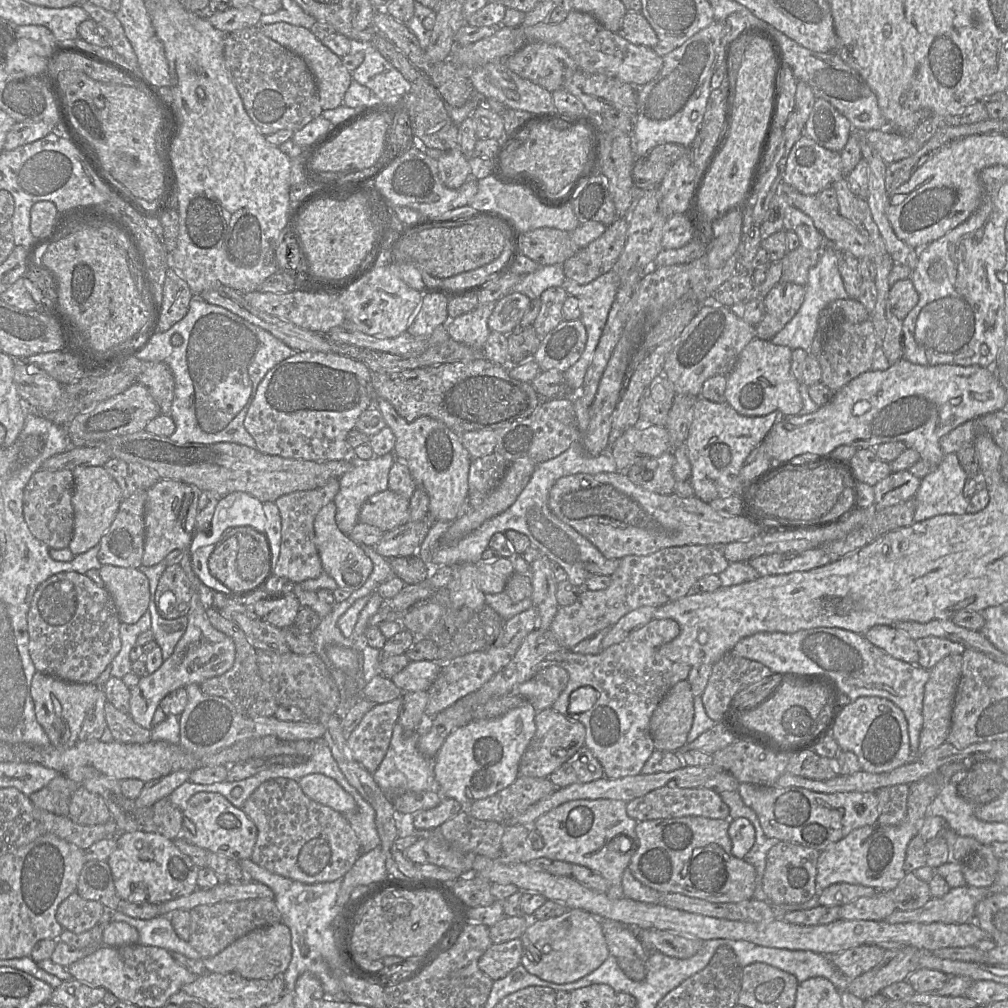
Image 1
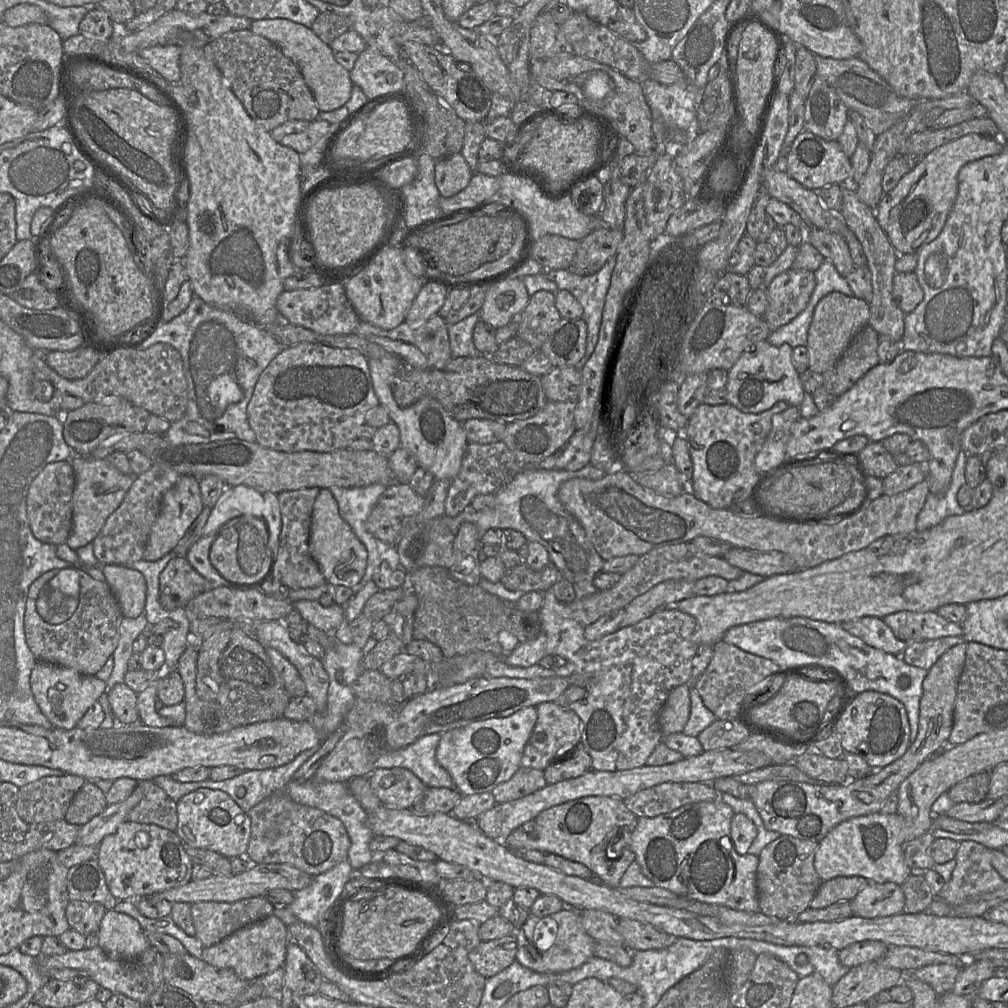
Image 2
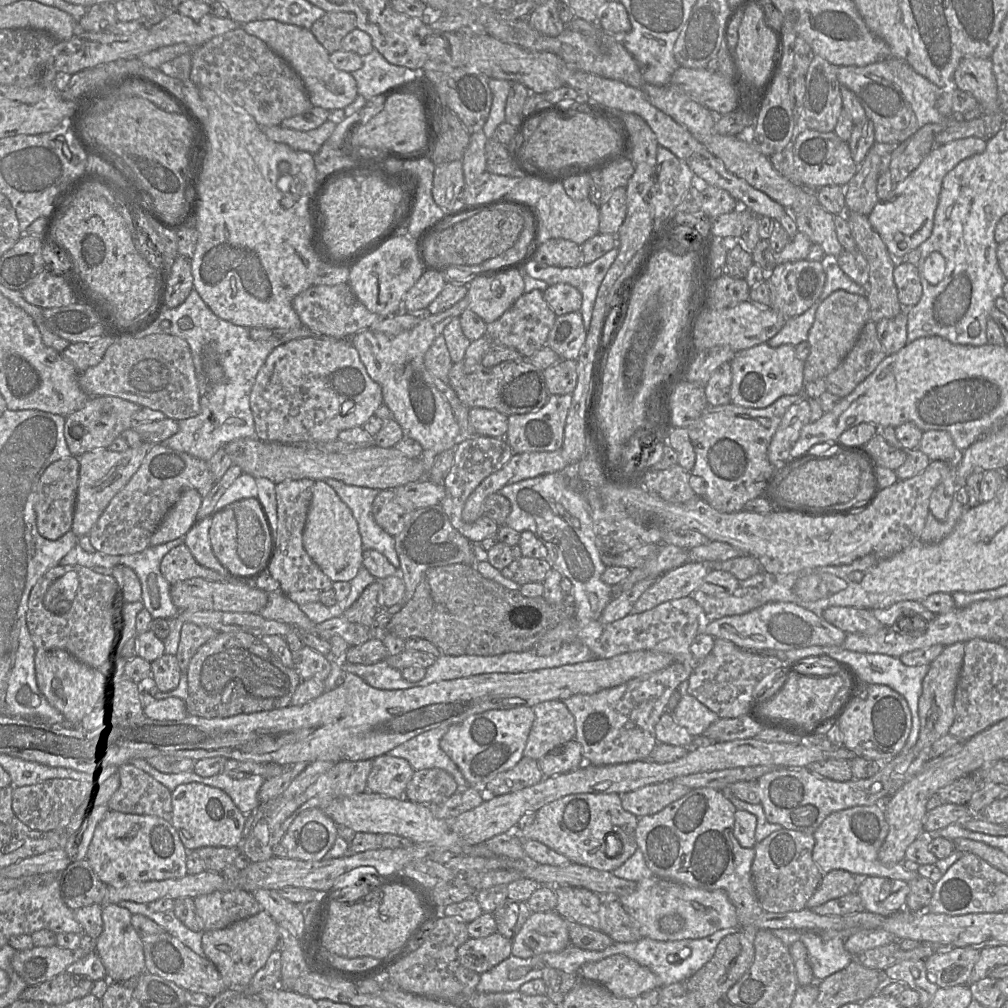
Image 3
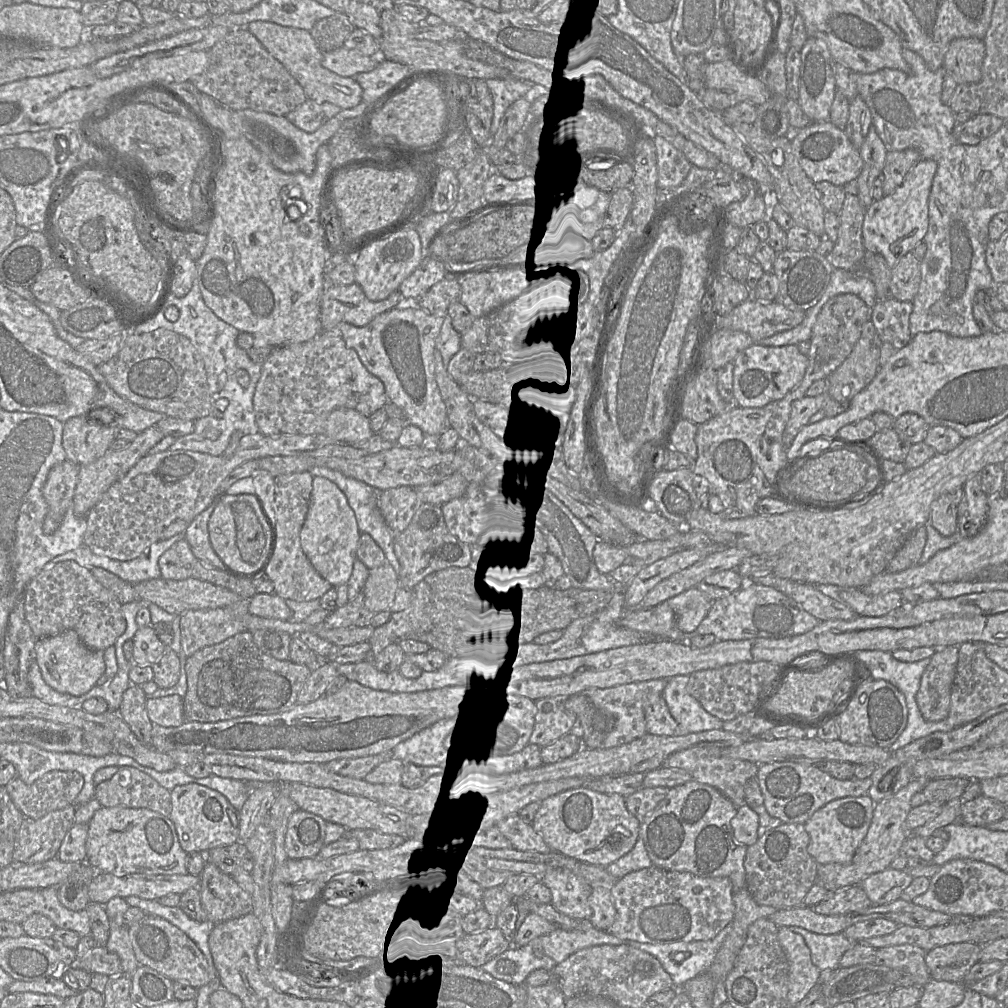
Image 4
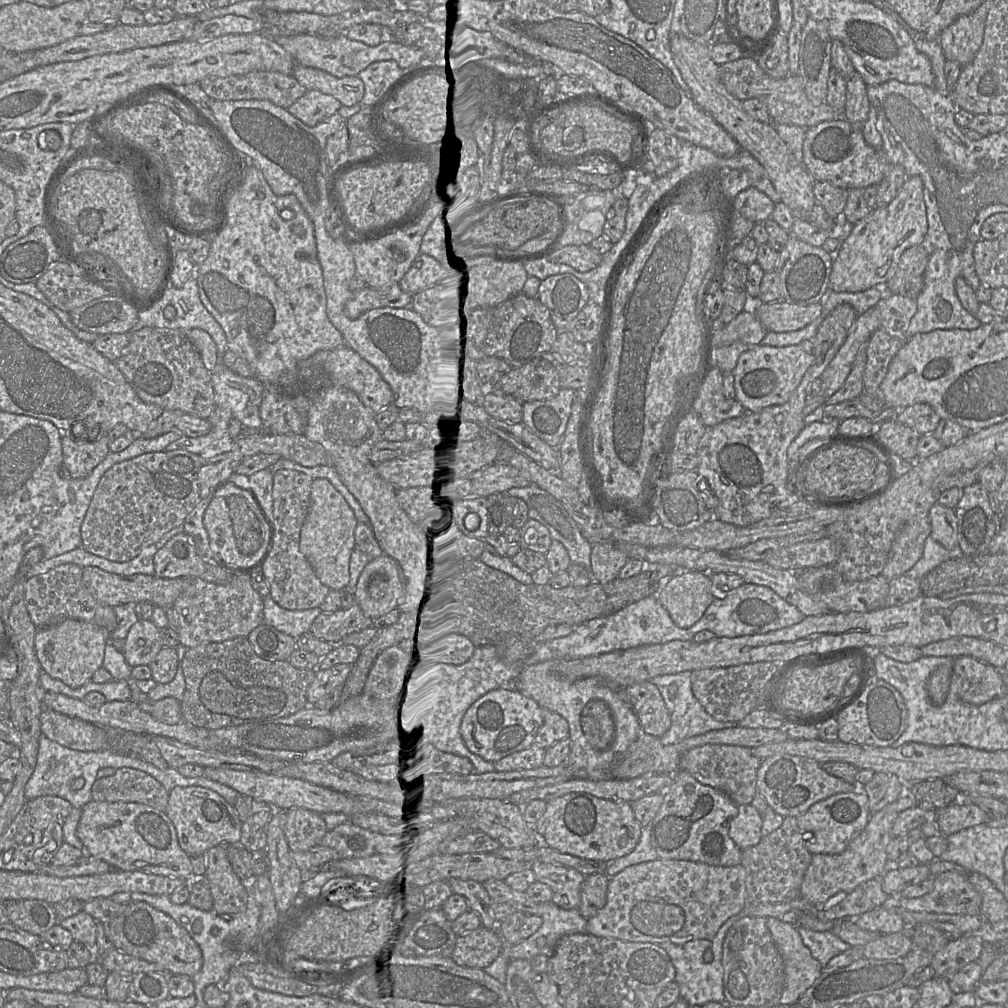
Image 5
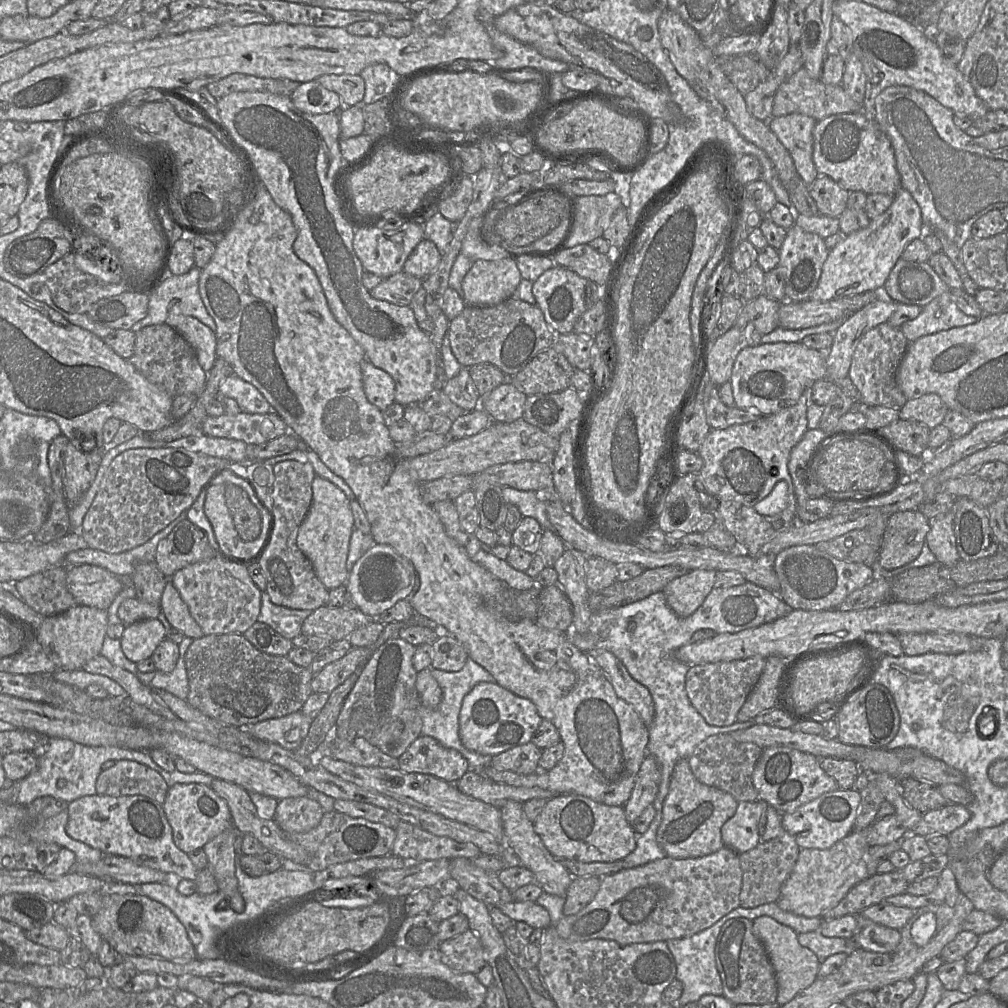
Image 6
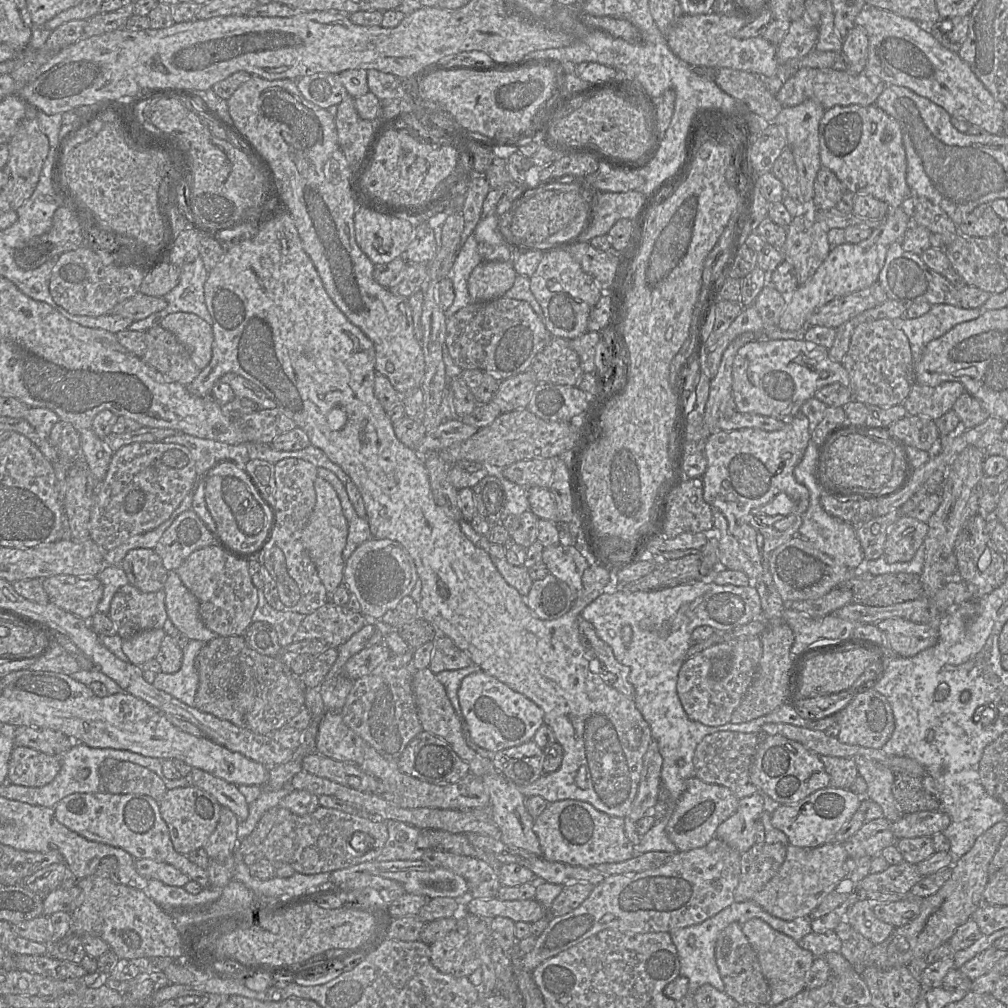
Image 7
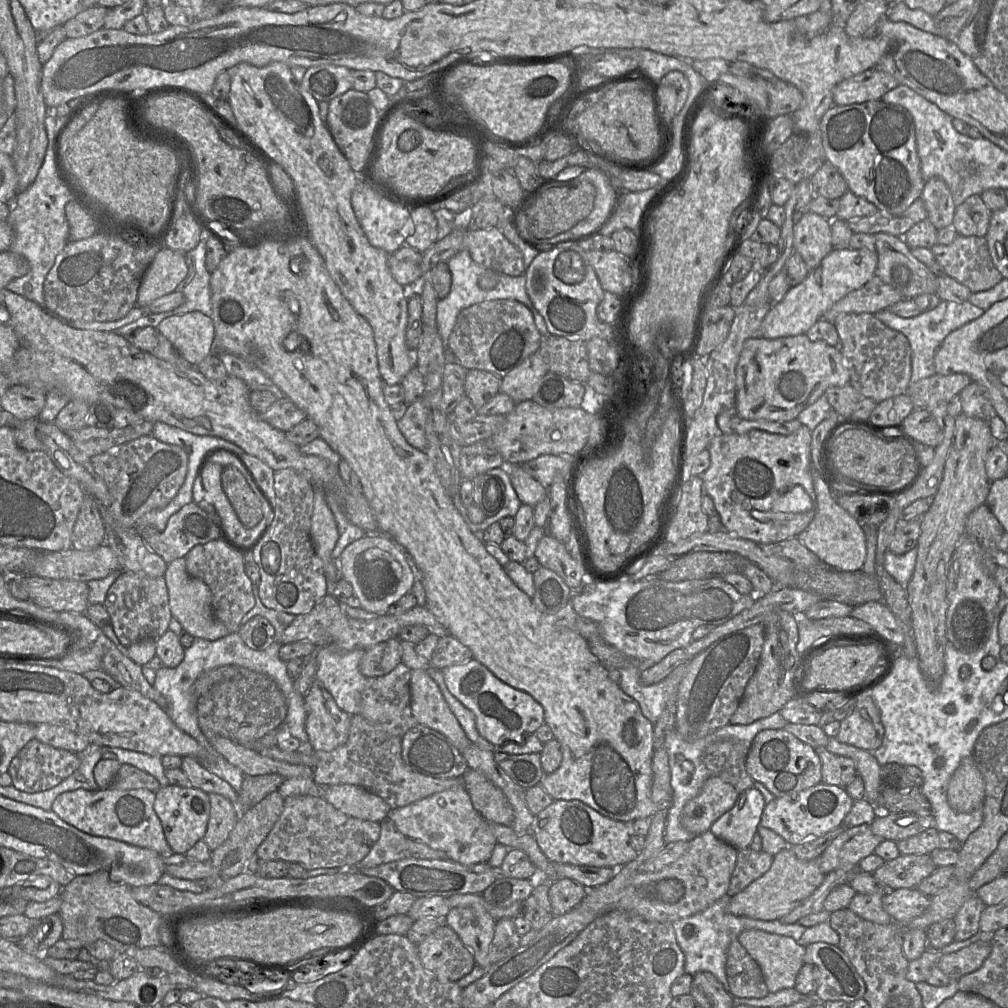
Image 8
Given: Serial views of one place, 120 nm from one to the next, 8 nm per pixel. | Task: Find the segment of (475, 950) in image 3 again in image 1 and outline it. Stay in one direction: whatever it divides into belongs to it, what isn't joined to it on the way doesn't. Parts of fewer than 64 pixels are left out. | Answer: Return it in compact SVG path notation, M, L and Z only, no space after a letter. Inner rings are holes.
M520 938L503 943L492 943L478 960L482 972L493 981L505 977L521 964L522 941Z

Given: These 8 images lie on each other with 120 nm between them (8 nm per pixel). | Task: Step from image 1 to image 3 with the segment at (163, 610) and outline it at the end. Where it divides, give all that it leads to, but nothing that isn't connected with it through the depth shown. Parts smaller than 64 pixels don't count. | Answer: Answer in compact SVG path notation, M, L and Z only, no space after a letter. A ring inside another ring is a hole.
M185 543L170 550L160 563L160 572L170 585L191 578L212 582L230 582L225 575L200 565Z

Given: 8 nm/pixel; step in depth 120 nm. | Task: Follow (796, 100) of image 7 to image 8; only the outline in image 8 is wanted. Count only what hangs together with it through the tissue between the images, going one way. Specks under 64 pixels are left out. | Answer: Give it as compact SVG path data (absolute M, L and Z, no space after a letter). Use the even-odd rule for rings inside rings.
M874 67L838 83L832 96L837 105L860 104L880 100L883 94L899 85L892 75Z

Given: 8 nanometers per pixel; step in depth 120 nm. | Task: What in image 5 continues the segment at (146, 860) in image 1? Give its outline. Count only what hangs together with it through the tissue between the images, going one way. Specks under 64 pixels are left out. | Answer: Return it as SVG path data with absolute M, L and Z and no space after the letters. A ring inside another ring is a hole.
M92 800L81 808L76 835L84 845L84 851L121 871L141 871L169 877L190 879L190 856L178 843L175 827L165 812L141 803L105 802Z

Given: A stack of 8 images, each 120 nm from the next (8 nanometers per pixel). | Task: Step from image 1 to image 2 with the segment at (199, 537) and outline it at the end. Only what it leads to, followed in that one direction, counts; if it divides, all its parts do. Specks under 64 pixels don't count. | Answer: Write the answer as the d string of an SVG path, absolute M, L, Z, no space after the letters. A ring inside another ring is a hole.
M246 485L226 486L204 526L201 536L217 533L235 517L252 515L263 519L263 494Z

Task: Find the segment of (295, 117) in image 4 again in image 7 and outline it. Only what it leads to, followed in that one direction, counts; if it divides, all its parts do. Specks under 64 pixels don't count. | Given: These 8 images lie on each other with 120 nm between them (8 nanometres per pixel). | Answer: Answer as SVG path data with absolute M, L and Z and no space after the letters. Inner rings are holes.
M322 72L307 75L299 79L296 85L306 100L323 109L338 105L349 97L347 90L339 81L338 74Z

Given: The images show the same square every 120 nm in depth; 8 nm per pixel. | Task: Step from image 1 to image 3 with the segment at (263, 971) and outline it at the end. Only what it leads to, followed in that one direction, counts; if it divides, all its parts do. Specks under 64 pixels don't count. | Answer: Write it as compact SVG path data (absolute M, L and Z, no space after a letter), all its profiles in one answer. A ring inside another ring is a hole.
M263 909L225 928L204 931L202 936L202 948L206 958L216 966L227 988L246 987L266 964L270 954L278 947L278 942L278 924Z

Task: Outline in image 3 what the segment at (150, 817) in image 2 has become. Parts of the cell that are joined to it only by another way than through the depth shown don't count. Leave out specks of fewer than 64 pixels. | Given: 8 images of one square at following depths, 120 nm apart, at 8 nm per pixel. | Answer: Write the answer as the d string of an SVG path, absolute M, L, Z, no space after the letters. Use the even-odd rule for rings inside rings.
M127 765L118 772L119 790L110 802L110 811L157 816L171 823L170 790L142 770Z

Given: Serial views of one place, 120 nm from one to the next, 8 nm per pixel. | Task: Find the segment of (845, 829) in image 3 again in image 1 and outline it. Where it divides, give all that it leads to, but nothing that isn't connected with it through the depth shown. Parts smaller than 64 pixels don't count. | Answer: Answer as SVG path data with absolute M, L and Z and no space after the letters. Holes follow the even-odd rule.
M933 773L910 785L907 801L907 817L898 826L875 824L850 832L846 837L820 852L817 861L816 894L836 883L848 883L872 887L878 892L891 892L904 879L906 851L910 841L918 835L929 807L944 787L944 777Z

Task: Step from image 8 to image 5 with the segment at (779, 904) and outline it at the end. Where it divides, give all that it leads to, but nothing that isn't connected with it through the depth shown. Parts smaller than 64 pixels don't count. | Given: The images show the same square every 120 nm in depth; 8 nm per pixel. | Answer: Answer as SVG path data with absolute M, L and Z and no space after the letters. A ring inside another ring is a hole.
M886 806L871 814L864 830L856 836L840 854L814 854L808 866L801 887L800 897L815 906L822 906L837 893L850 893L857 886L884 874L884 866L888 860L886 849L893 839L891 830L898 812Z

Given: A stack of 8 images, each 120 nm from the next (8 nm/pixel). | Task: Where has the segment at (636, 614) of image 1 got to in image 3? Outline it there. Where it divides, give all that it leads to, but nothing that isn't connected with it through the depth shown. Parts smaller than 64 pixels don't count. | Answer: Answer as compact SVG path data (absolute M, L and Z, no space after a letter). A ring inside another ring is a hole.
M688 561L658 577L638 598L631 610L638 614L672 599L692 595L710 571L710 563Z

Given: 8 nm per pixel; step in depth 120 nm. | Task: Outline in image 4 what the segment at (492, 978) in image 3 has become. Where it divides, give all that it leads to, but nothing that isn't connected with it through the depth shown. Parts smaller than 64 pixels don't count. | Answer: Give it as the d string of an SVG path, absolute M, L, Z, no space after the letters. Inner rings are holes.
M532 941L522 947L511 945L484 964L481 967L482 971L514 985L525 985L527 976L536 969L552 971L557 963L545 955L542 949L537 949L535 955L535 945L531 945Z

